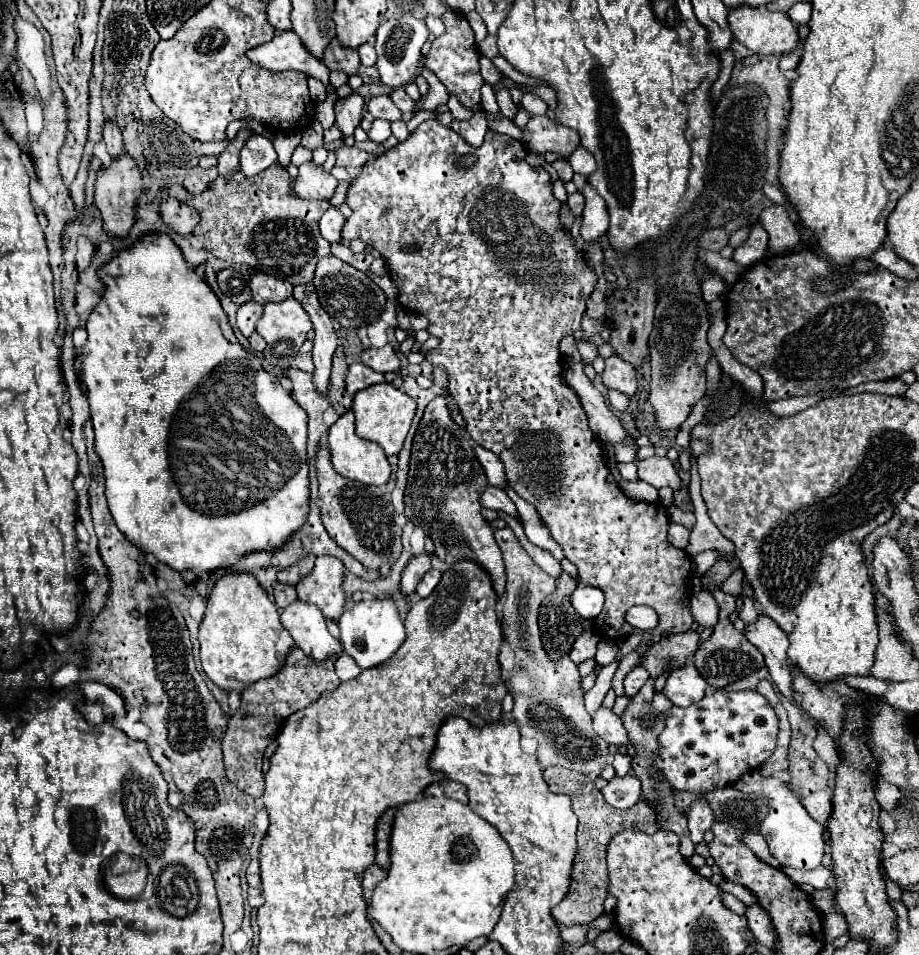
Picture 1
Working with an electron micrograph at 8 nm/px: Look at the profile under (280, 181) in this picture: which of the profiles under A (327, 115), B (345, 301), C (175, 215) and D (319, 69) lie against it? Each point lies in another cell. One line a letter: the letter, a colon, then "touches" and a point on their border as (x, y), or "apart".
A: apart
B: touches (316, 266)
C: touches (194, 211)
D: apart

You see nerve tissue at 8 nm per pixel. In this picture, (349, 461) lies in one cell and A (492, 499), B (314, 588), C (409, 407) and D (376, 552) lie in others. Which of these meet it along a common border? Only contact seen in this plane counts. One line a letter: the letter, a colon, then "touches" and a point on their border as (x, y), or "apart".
A: apart
B: apart
C: touches (366, 438)
D: touches (347, 477)

